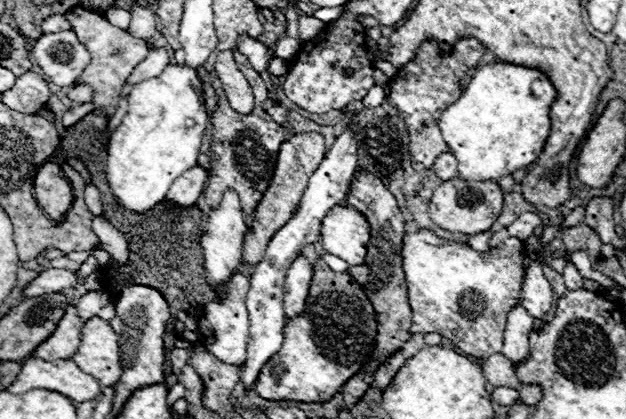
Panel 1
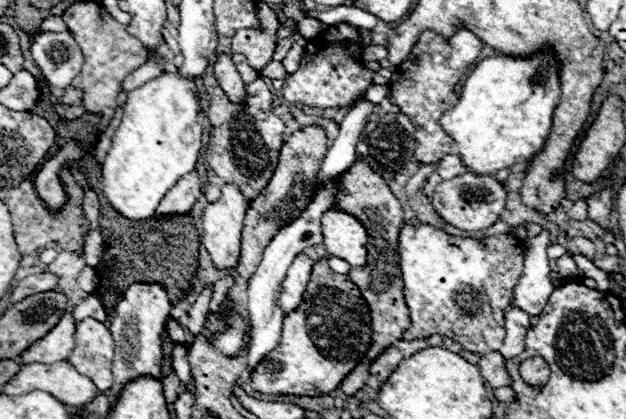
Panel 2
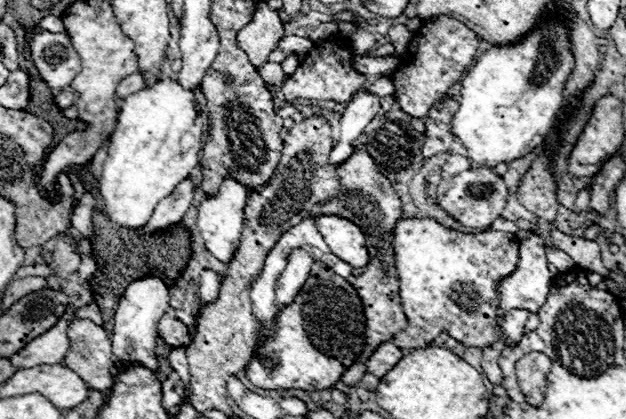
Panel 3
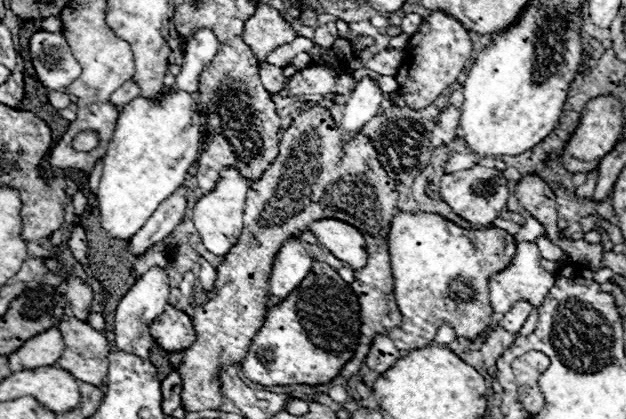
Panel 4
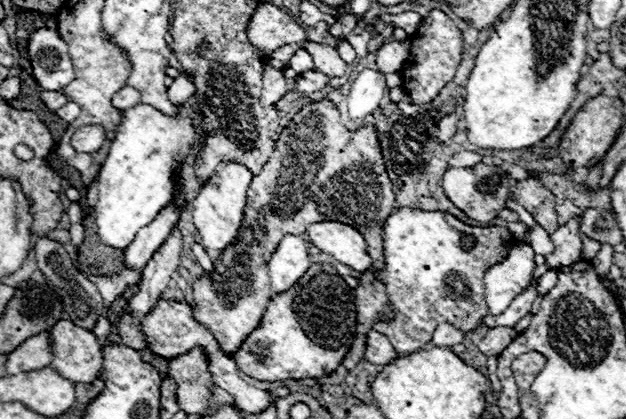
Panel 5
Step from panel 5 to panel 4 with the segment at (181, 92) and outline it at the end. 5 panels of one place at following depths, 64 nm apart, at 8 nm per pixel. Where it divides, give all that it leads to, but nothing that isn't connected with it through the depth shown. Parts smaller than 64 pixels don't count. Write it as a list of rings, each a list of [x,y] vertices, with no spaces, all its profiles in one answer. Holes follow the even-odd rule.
[[[200,28],[182,44],[182,50],[184,50],[184,64],[182,72],[176,76],[174,88],[192,94],[198,90],[200,72],[204,70],[204,66],[210,64],[212,56],[216,56],[218,52],[218,40],[212,30]]]

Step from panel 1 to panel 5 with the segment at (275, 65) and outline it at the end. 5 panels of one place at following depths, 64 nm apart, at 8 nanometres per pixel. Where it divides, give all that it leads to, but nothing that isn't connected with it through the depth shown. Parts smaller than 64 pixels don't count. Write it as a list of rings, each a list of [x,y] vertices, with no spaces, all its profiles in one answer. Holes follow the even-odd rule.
[[[264,66],[264,92],[262,92],[262,102],[264,104],[276,104],[286,92],[288,92],[288,82],[282,74],[282,70],[274,66]]]

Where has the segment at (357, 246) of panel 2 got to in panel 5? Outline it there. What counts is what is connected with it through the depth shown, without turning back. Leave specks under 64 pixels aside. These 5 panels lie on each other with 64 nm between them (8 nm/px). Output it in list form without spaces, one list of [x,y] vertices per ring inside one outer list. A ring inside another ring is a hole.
[[[330,220],[324,224],[310,224],[306,234],[318,250],[334,256],[338,262],[358,272],[364,272],[370,266],[368,246],[356,228],[348,228],[348,224],[336,224]]]

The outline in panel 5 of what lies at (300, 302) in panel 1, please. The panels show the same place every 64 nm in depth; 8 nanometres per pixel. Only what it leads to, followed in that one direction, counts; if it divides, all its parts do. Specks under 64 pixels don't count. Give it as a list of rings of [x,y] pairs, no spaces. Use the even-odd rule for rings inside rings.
[[[288,234],[280,240],[272,260],[268,262],[270,268],[270,282],[276,294],[286,292],[304,272],[310,268],[310,258],[308,258],[308,248],[306,240],[302,236]]]

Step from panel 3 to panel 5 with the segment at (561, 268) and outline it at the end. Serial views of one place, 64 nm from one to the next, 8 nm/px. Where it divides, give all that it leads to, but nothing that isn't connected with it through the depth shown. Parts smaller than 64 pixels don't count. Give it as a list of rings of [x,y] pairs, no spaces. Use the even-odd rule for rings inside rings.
[[[536,226],[536,228],[530,232],[530,244],[532,244],[532,248],[536,250],[536,254],[548,256],[548,254],[554,252],[554,244],[552,244],[550,236],[548,236],[540,226]]]

